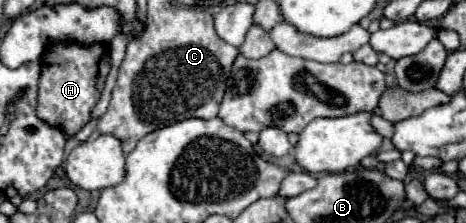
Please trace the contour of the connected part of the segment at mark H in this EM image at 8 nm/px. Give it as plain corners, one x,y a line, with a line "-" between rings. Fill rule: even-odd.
52,44
42,60
42,76
38,84
38,116
74,136
88,120
96,106
104,78
110,70
108,54
104,46
80,46
80,44

